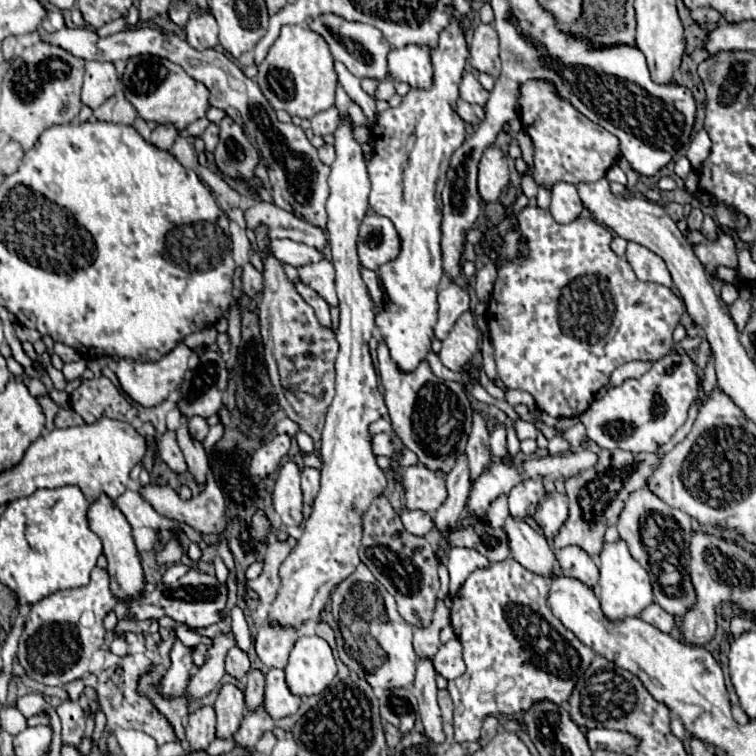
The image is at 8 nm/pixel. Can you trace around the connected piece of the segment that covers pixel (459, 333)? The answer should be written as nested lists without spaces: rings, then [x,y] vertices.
[[[466,311],[466,315],[462,315],[454,325],[454,329],[448,333],[446,341],[442,341],[442,351],[440,351],[442,363],[450,371],[460,371],[476,355],[478,339],[480,331],[474,323],[474,315]]]

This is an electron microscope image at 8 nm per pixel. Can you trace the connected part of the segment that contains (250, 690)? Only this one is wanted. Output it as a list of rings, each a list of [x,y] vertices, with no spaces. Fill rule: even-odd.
[[[252,669],[246,679],[248,679],[246,691],[244,691],[246,705],[248,705],[250,711],[254,711],[254,707],[262,705],[262,699],[264,699],[264,675],[262,675],[262,671]]]

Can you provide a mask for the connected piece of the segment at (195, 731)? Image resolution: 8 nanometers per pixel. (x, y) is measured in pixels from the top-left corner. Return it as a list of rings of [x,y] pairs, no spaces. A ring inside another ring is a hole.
[[[202,707],[190,715],[190,723],[186,727],[186,739],[192,751],[206,749],[214,741],[214,725],[216,715],[212,707]]]

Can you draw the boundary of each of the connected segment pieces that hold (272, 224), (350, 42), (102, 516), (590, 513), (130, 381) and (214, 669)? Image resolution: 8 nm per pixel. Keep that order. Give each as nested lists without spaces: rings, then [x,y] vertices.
[[[258,201],[254,207],[250,207],[246,211],[246,225],[250,229],[258,227],[260,223],[268,225],[270,239],[292,239],[292,241],[300,241],[300,243],[318,247],[320,251],[328,245],[326,233],[322,229],[276,207],[274,203]]]
[[[324,13],[324,15],[318,15],[316,19],[310,21],[310,29],[324,37],[334,59],[344,63],[346,69],[352,75],[356,75],[358,79],[364,79],[364,77],[374,77],[378,81],[386,79],[386,51],[390,51],[390,45],[386,43],[384,35],[376,27],[366,25],[366,23],[346,21],[340,15]]]
[[[100,495],[96,497],[86,513],[88,525],[90,529],[100,537],[102,545],[104,545],[104,555],[108,559],[108,573],[110,573],[110,587],[114,591],[114,595],[126,603],[142,597],[142,587],[144,587],[144,573],[142,573],[142,565],[138,559],[138,551],[132,539],[132,527],[126,521],[126,517],[122,515],[122,511],[112,503],[112,499],[108,495]]]
[[[594,445],[592,451],[598,455],[596,467],[566,481],[566,495],[570,499],[570,517],[556,535],[554,547],[578,545],[590,555],[596,555],[602,549],[606,527],[618,521],[618,511],[622,511],[622,503],[626,495],[630,495],[630,491],[646,487],[646,475],[650,475],[650,467],[654,467],[654,463],[658,463],[660,457],[656,453],[636,455],[622,449],[608,451],[608,449],[600,449],[598,445]]]
[[[180,343],[174,351],[170,351],[156,363],[140,363],[140,361],[132,361],[132,359],[120,359],[116,377],[118,377],[124,393],[128,393],[136,403],[140,403],[142,407],[154,407],[154,405],[162,403],[180,385],[180,381],[184,379],[184,373],[188,371],[190,355],[192,355],[192,351],[184,343]]]
[[[232,633],[218,635],[212,641],[214,641],[212,647],[208,647],[208,661],[204,663],[202,669],[198,669],[198,673],[188,683],[186,697],[190,701],[202,699],[204,695],[208,695],[220,683],[220,679],[224,675],[224,655],[230,647],[236,645]]]

